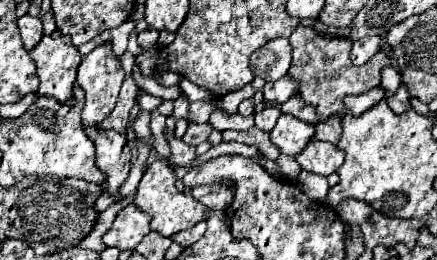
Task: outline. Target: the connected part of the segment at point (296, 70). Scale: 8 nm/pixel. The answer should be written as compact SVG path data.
M298 26L298 30L290 36L290 44L294 48L294 54L288 74L300 82L300 90L298 90L300 96L304 98L306 104L316 108L320 120L326 120L328 116L334 114L342 116L344 96L362 94L380 86L380 72L390 62L388 56L380 50L364 66L354 66L350 60L350 48L352 48L350 38L338 38L338 36L326 38L318 34L314 28L306 28L306 26Z

